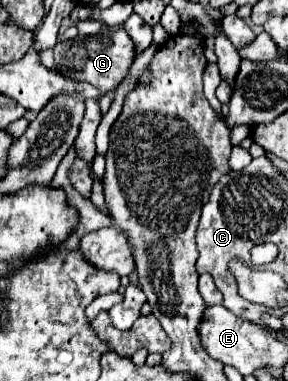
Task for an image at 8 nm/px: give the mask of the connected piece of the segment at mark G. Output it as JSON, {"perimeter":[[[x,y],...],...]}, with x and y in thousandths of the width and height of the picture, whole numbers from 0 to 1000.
{"perimeter":[[[413,71],[413,81],[378,87],[378,92],[372,92],[372,81],[351,81],[337,92],[260,97],[247,108],[198,113],[184,123],[184,144],[191,144],[191,181],[205,192],[219,192],[226,202],[240,202],[253,213],[309,213],[351,244],[372,244],[378,234],[399,234],[406,218],[441,197],[448,176],[469,160],[462,108],[434,87],[427,71]]]}

